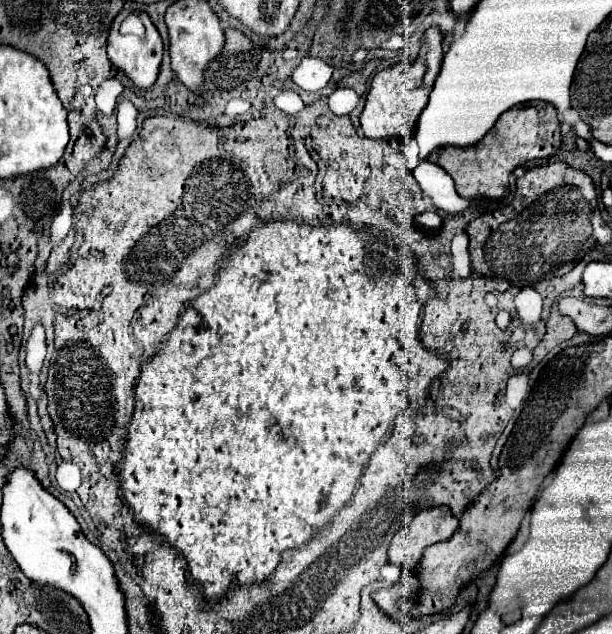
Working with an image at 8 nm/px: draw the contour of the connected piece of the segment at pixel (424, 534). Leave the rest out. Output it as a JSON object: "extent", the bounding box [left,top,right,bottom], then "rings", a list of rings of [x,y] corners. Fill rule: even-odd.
{"extent":[388,507,458,571],"rings":[[[432,507],[420,511],[406,527],[402,527],[388,547],[388,561],[412,571],[418,565],[418,559],[424,547],[438,541],[446,541],[458,529],[458,519],[448,507]]]}

